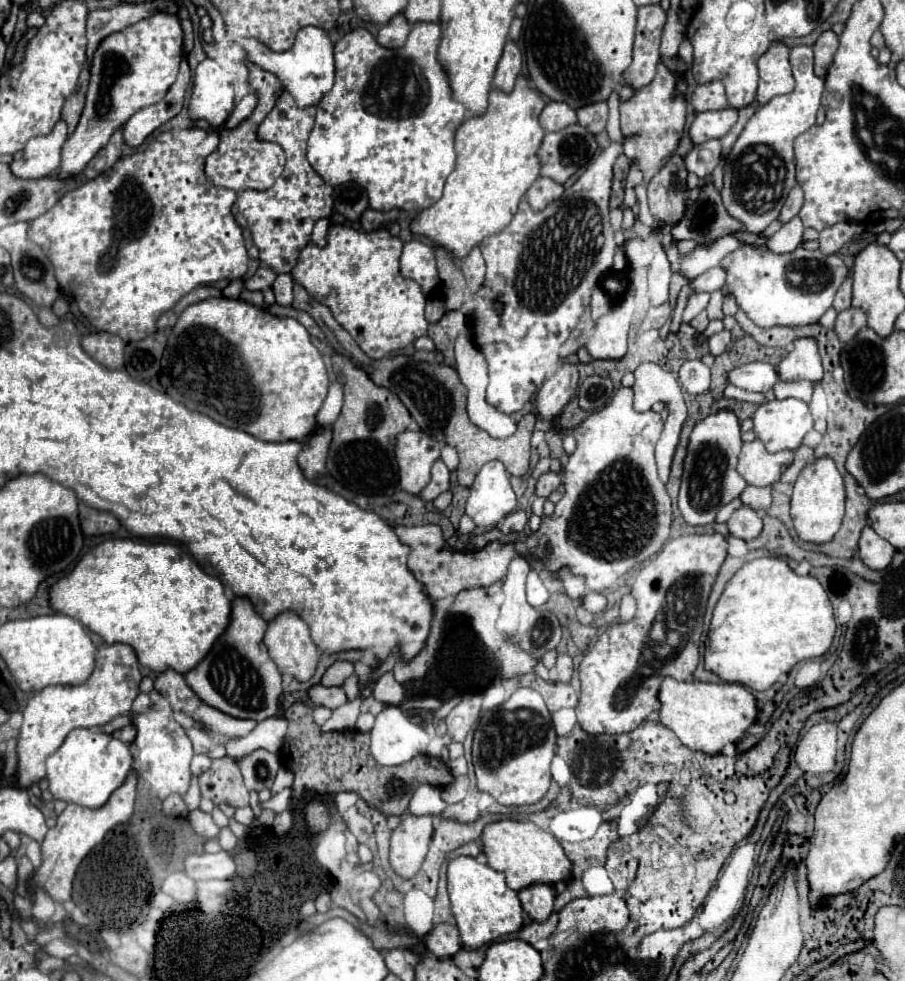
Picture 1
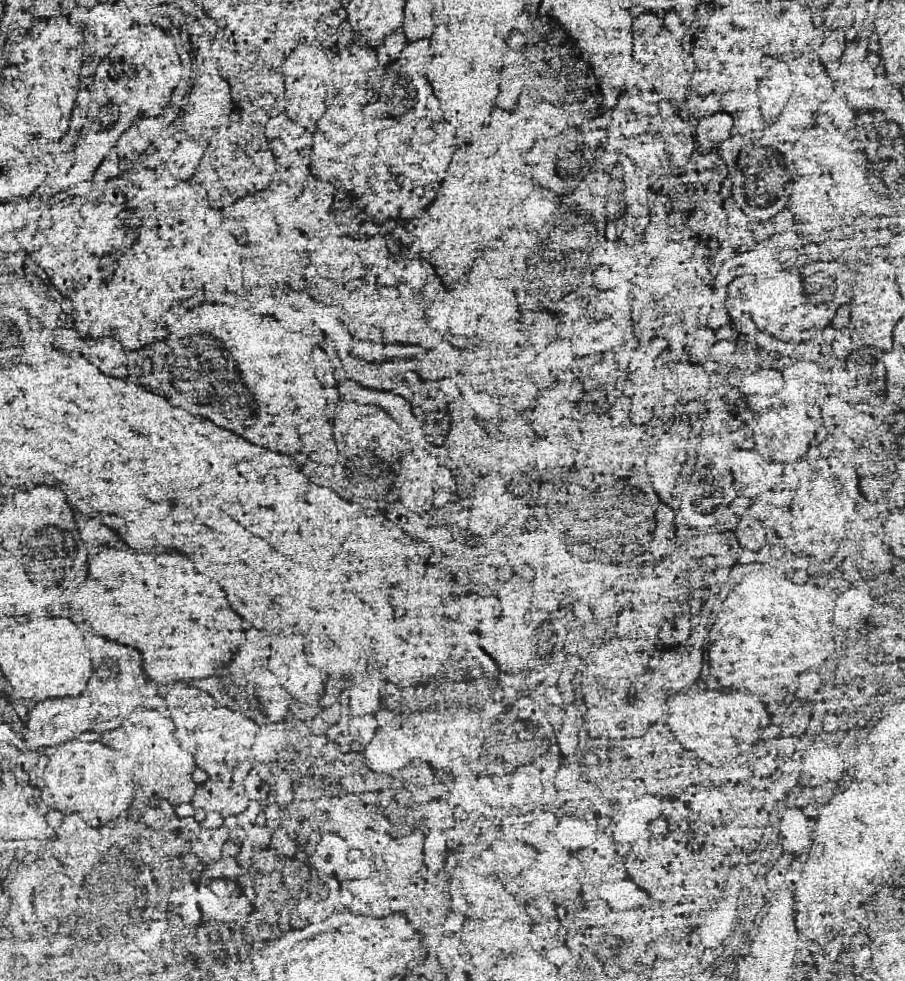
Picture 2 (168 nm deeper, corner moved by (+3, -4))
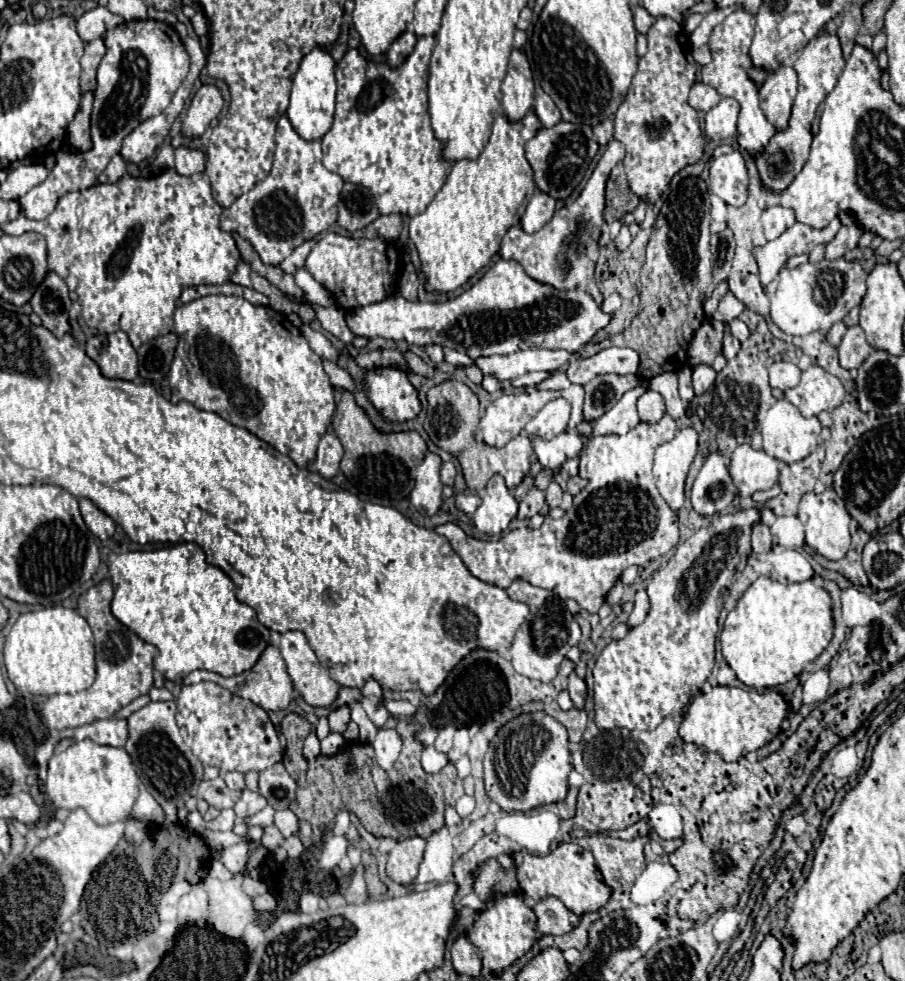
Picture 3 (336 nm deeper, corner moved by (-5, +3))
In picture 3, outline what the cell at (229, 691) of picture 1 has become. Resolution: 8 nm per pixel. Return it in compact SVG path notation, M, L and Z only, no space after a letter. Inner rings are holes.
M268 644L266 650L260 654L258 662L256 662L250 670L242 672L240 676L224 678L224 676L218 676L218 674L214 674L214 672L208 672L208 670L194 670L190 676L186 676L186 678L183 679L183 684L196 684L200 682L200 680L216 682L216 684L228 688L232 694L236 694L236 696L240 696L240 698L252 700L254 704L262 706L266 712L278 712L278 710L288 708L288 704L290 704L290 700L292 700L292 694L294 694L292 680L290 680L290 676L288 676L288 672L286 672L286 664L284 664L284 660L282 660L282 656L280 656L280 650L278 650L274 644Z

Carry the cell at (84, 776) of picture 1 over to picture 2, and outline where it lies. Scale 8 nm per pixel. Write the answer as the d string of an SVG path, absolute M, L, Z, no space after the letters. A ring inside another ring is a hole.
M74 739L74 741L56 745L50 749L50 763L48 763L48 769L42 773L40 795L48 807L54 807L62 813L78 811L90 827L96 827L96 825L102 825L102 823L112 821L126 813L128 801L132 797L132 771L128 767L128 761L122 755L114 753L112 749L104 747L102 743L98 743L98 741L84 743L80 739Z

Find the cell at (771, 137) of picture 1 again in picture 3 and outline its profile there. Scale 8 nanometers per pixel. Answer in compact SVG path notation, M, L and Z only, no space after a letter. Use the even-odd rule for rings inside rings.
M822 32L820 36L812 38L804 46L802 54L798 56L794 70L798 72L798 94L796 94L796 100L794 100L794 106L792 106L790 122L784 130L778 130L772 136L768 146L762 152L758 152L756 160L754 160L764 192L782 194L792 184L792 180L796 178L796 174L802 170L802 166L808 160L810 142L812 142L810 124L816 116L816 108L834 90L834 86L836 86L836 82L838 82L838 78L844 70L844 58L842 58L842 50L840 50L840 42L838 42L836 34Z

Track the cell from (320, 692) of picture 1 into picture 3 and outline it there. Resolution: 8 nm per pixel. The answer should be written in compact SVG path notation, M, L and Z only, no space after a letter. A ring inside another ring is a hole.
M340 706L340 708L334 708L328 716L330 720L330 730L332 732L344 732L348 722L350 722L350 708L348 706Z

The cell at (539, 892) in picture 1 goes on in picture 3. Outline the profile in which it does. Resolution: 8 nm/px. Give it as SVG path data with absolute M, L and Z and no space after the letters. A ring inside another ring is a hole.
M554 896L542 898L534 906L534 914L538 916L536 922L536 932L538 936L544 934L566 934L572 930L570 924L570 910Z

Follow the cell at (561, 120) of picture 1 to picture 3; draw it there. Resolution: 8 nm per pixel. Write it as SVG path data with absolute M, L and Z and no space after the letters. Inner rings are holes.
M542 94L542 96L536 98L536 102L534 102L534 110L536 110L540 122L544 124L544 128L552 128L552 126L556 126L556 124L562 120L560 110L556 108L554 100L552 100L548 94Z

